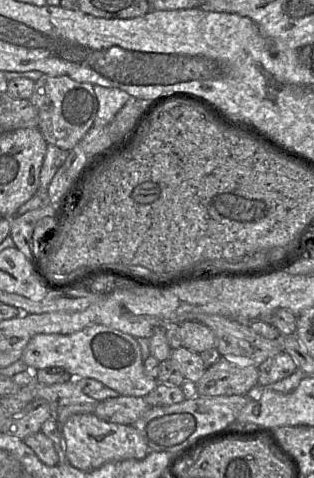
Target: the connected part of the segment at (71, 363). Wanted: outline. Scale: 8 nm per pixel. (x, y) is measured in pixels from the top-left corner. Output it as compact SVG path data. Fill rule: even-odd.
M93 324L71 334L40 333L34 335L21 358L28 367L47 369L60 367L72 377L91 378L120 395L145 397L158 385L157 379L145 375L137 339L132 335L103 324Z

